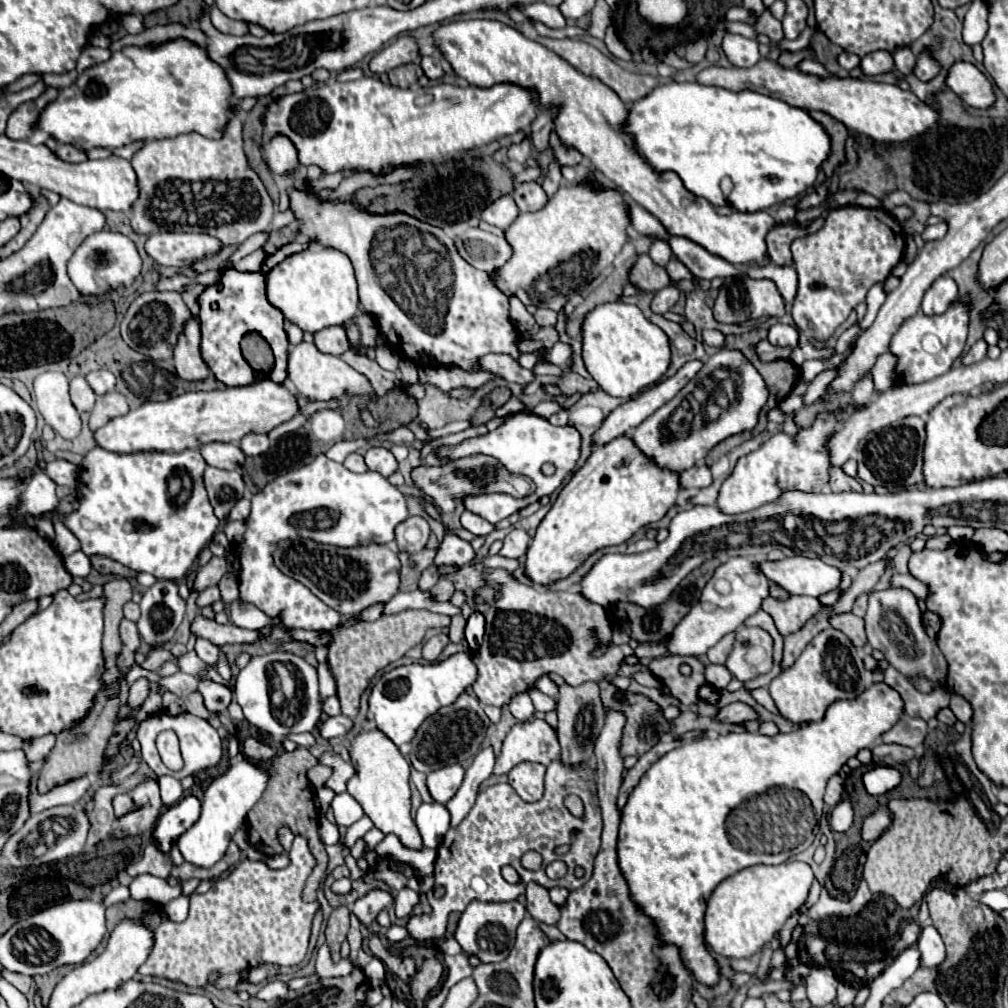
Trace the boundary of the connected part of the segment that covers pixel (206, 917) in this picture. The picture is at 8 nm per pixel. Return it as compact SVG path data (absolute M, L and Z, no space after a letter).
M295 838L291 850L291 866L283 870L273 870L265 862L243 860L235 866L225 878L213 882L213 886L203 894L189 896L189 916L183 924L163 922L155 930L155 944L147 958L147 962L139 968L141 974L151 974L157 978L177 980L189 988L203 988L207 984L207 976L213 970L221 972L217 980L219 988L235 988L239 984L239 972L255 968L265 962L273 962L279 966L299 966L307 954L309 936L311 936L311 920L319 908L319 902L303 902L301 892L309 872L315 866L315 858L307 848L307 840Z

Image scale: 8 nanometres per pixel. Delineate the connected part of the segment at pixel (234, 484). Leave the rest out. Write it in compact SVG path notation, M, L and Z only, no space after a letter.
M213 466L205 468L205 488L215 516L221 520L221 524L227 520L235 502L245 494L245 484L239 472L219 470Z

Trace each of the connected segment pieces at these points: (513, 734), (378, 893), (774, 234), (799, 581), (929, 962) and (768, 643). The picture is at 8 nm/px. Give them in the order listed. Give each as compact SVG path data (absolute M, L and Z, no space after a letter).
M531 718L525 722L517 722L505 736L501 752L499 752L499 756L495 756L495 774L507 774L513 766L517 766L519 762L525 762L525 760L547 766L557 758L559 758L559 742L557 742L555 730L543 718Z
M371 890L371 892L367 892L363 898L359 898L359 900L353 904L353 912L355 912L355 916L357 916L365 926L369 926L369 924L377 918L377 914L379 914L383 908L387 908L391 902L393 902L391 892L387 892L387 890Z
M815 218L809 228L799 228L795 224L777 224L767 234L767 250L769 250L771 262L773 264L793 264L791 250L789 250L791 242L805 234L817 232L817 228L821 228L821 224L823 224L823 218Z
M787 556L775 562L757 560L757 564L773 584L779 584L789 594L807 594L817 598L837 590L841 584L841 572L817 558Z
M931 924L921 926L917 946L919 946L921 954L923 954L921 966L935 968L937 964L941 964L941 960L945 960L945 946L943 946L943 940L941 940L939 932L935 930L935 926L931 926Z
M741 626L737 630L737 642L727 658L727 668L741 682L767 674L773 668L773 640L761 628Z

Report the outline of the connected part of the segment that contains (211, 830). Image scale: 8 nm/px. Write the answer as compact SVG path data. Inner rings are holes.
M241 758L233 762L223 776L215 778L205 790L199 820L177 840L177 848L183 854L185 862L191 862L201 868L211 868L213 864L217 864L229 846L231 840L229 832L239 830L247 812L253 808L253 804L261 798L263 790L267 788L269 778L271 778L271 770L263 768L263 764L251 762L249 758Z

